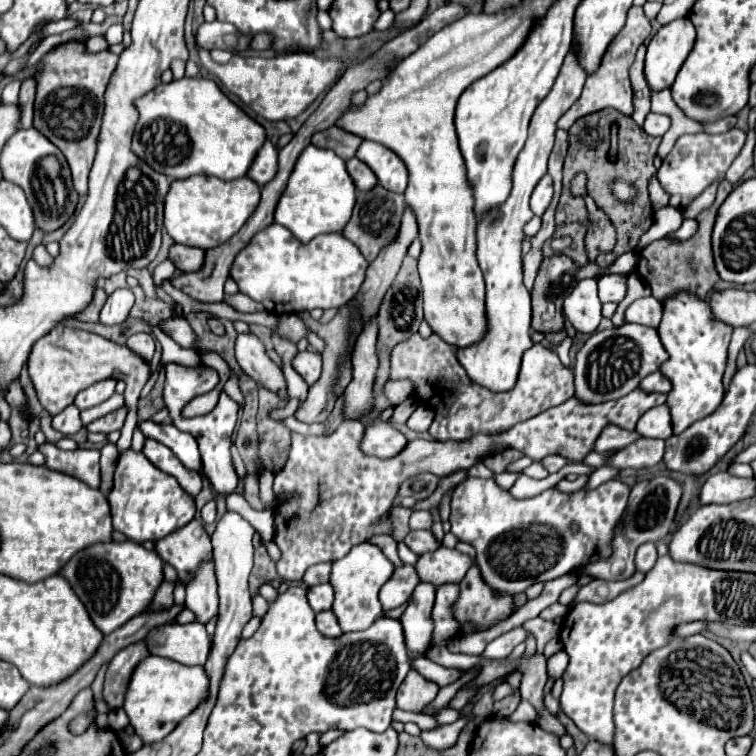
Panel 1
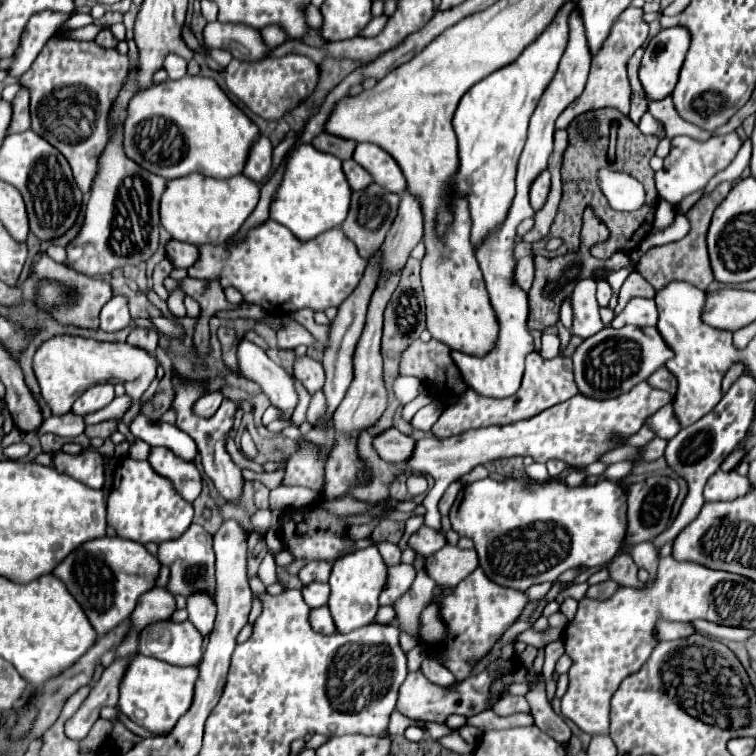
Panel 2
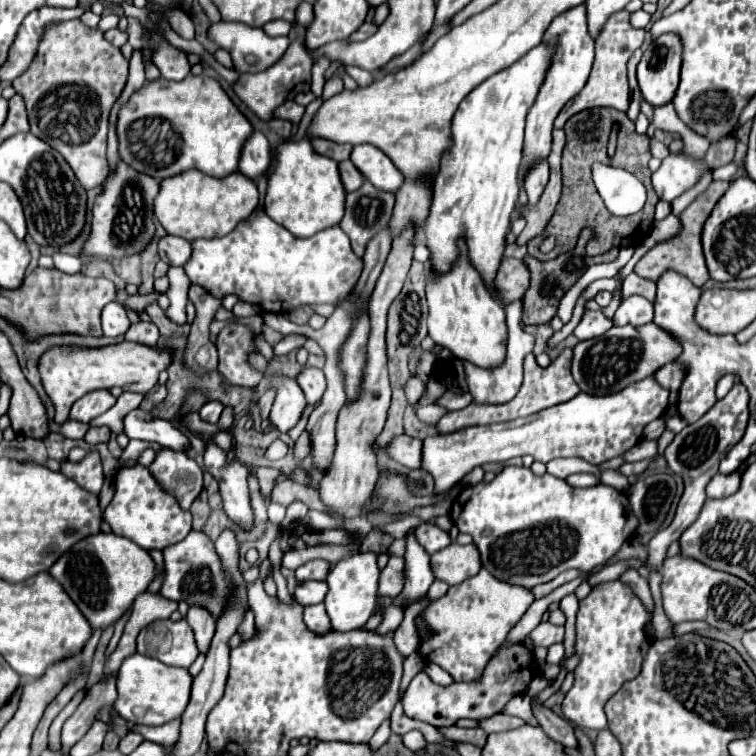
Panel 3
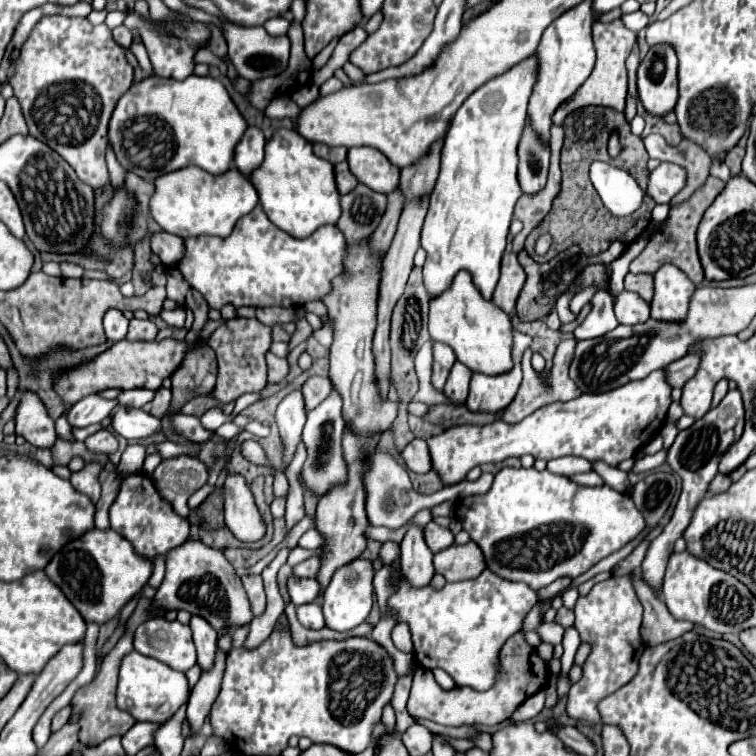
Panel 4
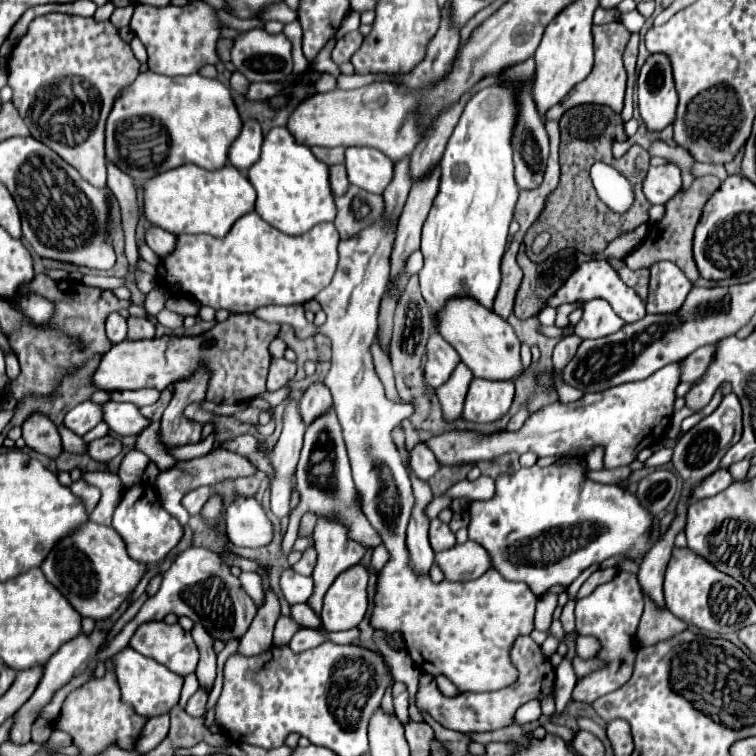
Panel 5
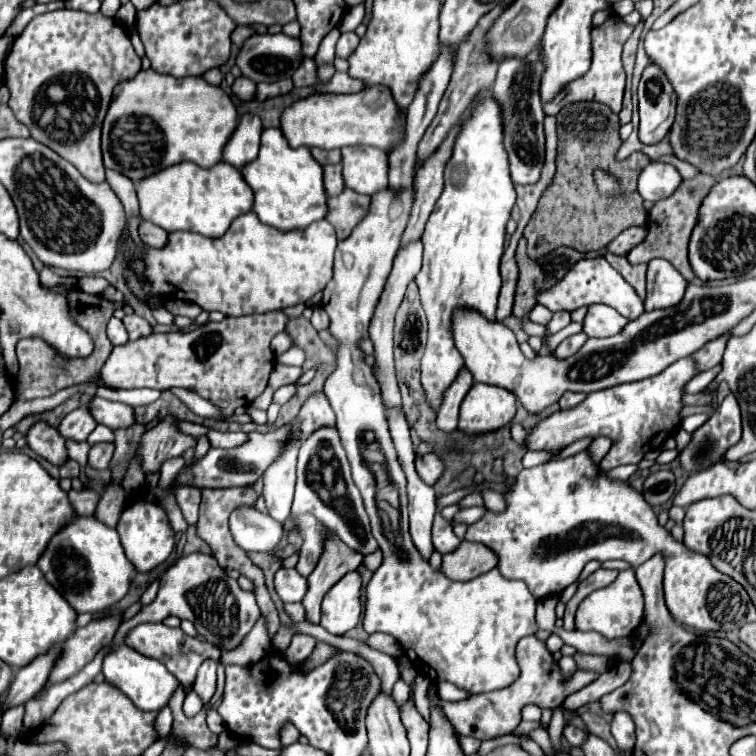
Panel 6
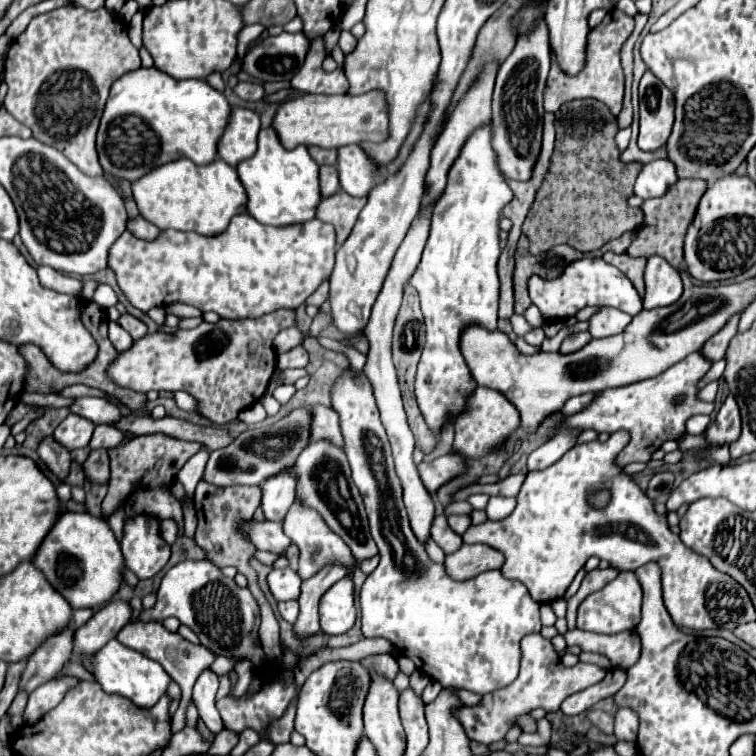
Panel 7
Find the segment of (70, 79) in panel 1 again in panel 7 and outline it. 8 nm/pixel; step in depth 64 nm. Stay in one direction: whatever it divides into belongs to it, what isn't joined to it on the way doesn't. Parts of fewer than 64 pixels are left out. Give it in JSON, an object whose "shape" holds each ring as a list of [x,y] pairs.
{"shape":[[[68,4],[64,8],[36,16],[28,24],[28,28],[12,42],[6,58],[4,80],[8,84],[8,94],[4,98],[4,108],[16,120],[28,126],[36,140],[58,148],[86,176],[104,174],[96,156],[96,130],[110,86],[116,78],[140,66],[138,48],[130,42],[126,26],[122,22],[124,20],[118,14],[108,12],[106,8],[90,12],[82,6]]]}

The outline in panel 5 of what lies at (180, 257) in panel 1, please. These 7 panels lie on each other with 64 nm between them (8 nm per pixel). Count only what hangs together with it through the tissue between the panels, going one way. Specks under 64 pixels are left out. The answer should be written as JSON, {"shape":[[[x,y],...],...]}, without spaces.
{"shape":[[[150,226],[146,230],[144,238],[146,238],[146,244],[158,256],[168,256],[174,250],[174,246],[176,246],[176,236],[170,234],[170,232],[166,232],[166,230],[162,230],[162,228],[158,228],[158,226]]]}

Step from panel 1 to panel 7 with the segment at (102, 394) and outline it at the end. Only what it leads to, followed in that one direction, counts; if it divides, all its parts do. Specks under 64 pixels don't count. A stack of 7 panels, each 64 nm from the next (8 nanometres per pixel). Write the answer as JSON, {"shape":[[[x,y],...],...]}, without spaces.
{"shape":[[[68,414],[66,420],[62,420],[54,430],[54,440],[72,452],[76,448],[88,446],[92,432],[94,432],[94,424],[90,420],[78,414]]]}

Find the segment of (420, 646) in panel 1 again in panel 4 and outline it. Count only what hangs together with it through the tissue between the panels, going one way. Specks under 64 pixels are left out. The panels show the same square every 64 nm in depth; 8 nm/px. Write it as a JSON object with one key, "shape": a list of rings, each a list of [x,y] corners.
{"shape":[[[410,526],[404,540],[400,542],[402,550],[402,572],[414,586],[430,584],[434,576],[432,566],[432,552],[426,546],[424,540],[424,528],[422,526]]]}

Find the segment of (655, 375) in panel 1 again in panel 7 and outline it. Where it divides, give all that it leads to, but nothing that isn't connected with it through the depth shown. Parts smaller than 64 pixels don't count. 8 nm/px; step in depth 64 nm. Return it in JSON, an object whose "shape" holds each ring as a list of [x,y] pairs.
{"shape":[[[740,312],[734,314],[734,316],[724,324],[724,328],[718,330],[716,336],[712,336],[712,338],[702,346],[702,352],[704,352],[706,358],[710,358],[710,360],[716,362],[716,360],[720,360],[720,358],[724,356],[724,352],[726,352],[726,348],[728,348],[728,342],[730,342],[732,336],[738,332],[738,322],[740,322]]]}

